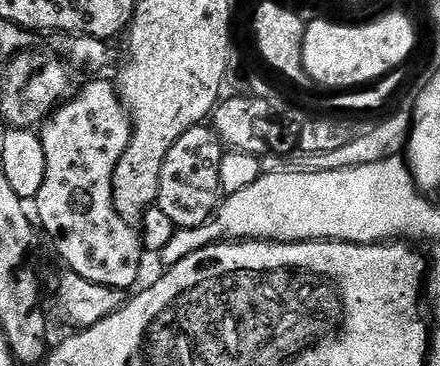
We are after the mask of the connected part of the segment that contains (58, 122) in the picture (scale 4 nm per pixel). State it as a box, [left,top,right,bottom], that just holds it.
[34,81,146,291]

